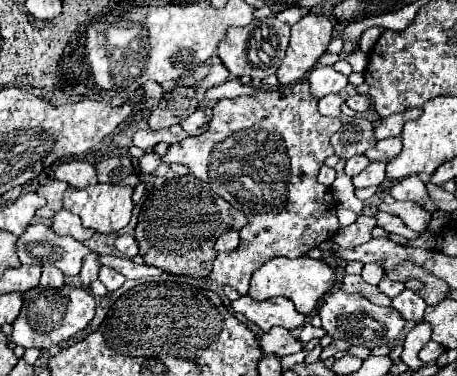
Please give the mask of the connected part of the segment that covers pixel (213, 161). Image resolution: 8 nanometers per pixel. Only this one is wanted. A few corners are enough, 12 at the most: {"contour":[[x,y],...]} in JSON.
{"contour":[[307,82],[219,100],[169,146],[235,210],[241,244],[211,280],[257,268],[341,228],[317,182],[339,118]]}

